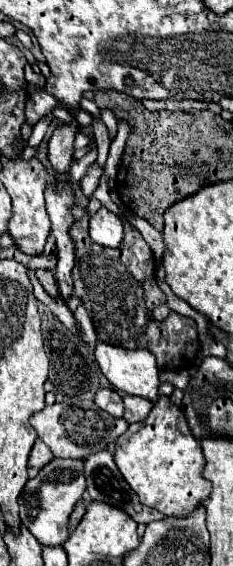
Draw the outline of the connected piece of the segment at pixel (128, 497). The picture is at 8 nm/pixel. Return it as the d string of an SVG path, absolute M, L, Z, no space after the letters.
M101 451L85 459L83 473L87 481L87 493L91 495L93 501L101 501L111 507L117 507L133 519L141 517L141 523L163 519L163 515L157 509L147 507L139 501L139 497L133 493L133 489L127 485L127 481L119 473L113 461L113 455L109 451Z

